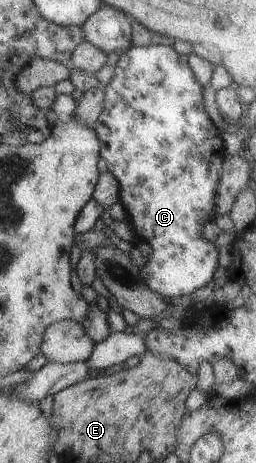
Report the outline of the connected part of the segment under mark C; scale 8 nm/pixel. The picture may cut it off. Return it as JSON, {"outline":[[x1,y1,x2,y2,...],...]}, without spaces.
{"outline":[[152,45,133,46,119,57,114,65,114,74,111,81,106,85,103,96,103,109,98,115,93,127,100,141,100,157,106,162,106,169,115,177,118,183,118,202,123,205,125,220,129,223,132,231,141,239,147,241,151,247,148,260,139,268,144,284,162,297,175,297,175,295,190,295,194,290,205,285,211,280,211,276,217,268,217,252,213,242,202,238,202,227,205,222,213,220,212,210,216,204,216,187,220,180,224,143,217,132,209,116,203,108,202,85,195,79,194,73,189,69,188,56,179,54,172,46]]}

